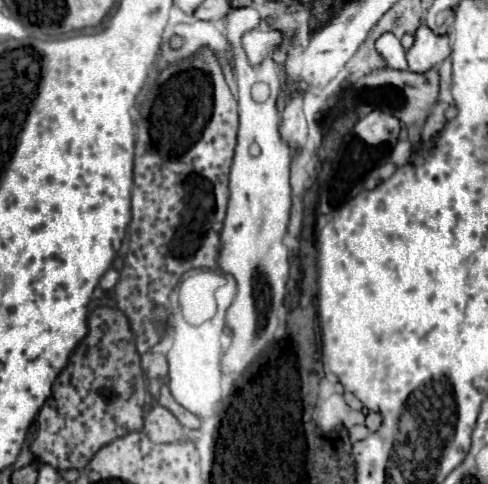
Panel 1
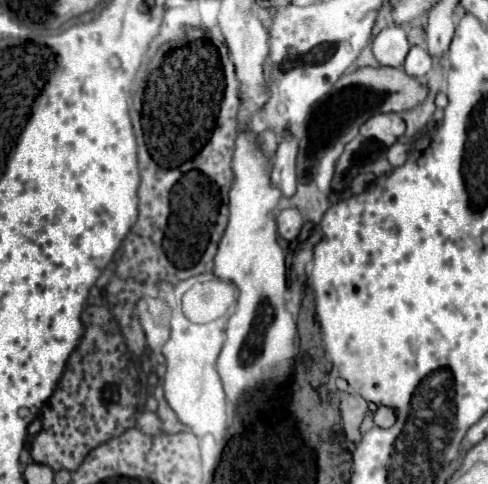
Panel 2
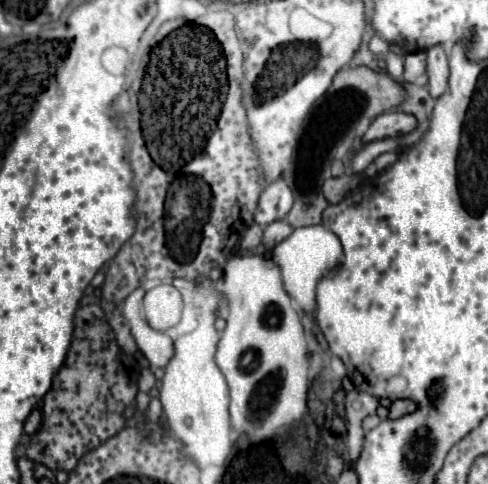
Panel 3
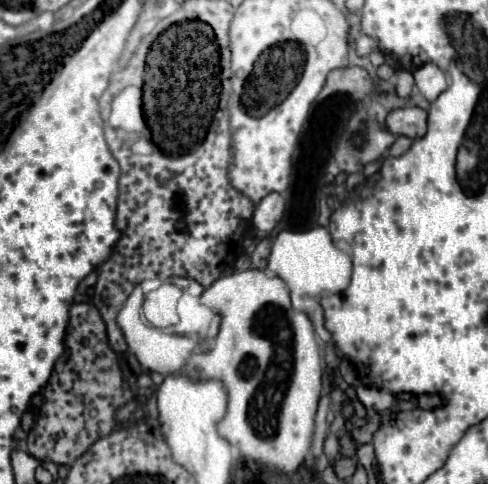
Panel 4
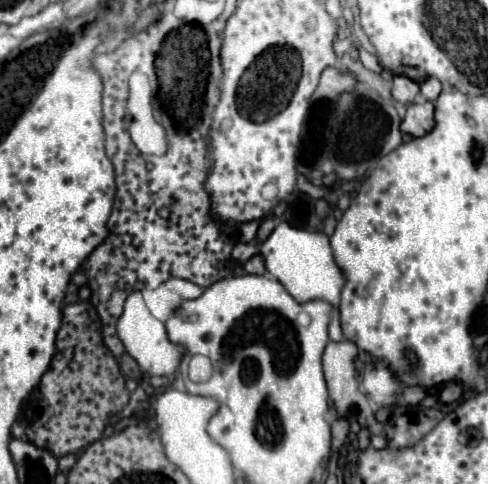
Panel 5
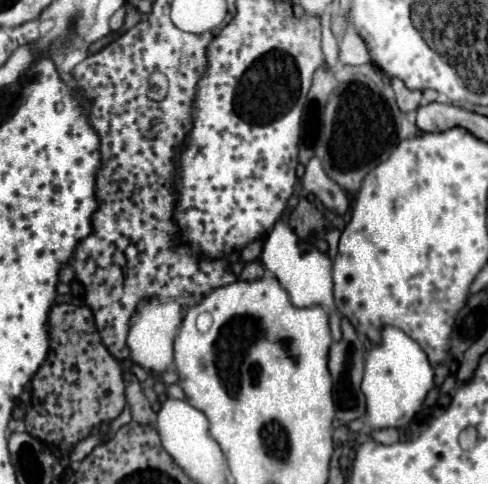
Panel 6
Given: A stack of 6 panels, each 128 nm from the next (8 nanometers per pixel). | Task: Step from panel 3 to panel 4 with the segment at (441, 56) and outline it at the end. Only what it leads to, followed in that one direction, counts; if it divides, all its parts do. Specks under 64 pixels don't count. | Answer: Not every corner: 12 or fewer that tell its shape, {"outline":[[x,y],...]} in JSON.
{"outline":[[434,64],[414,72],[418,90],[434,102],[446,88],[446,74]]}

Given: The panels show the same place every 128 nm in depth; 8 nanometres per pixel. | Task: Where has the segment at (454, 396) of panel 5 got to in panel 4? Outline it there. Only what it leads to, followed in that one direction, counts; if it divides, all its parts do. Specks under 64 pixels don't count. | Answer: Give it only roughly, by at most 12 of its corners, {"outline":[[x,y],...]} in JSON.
{"outline":[[422,394],[420,408],[426,410],[442,406],[438,394]]}

